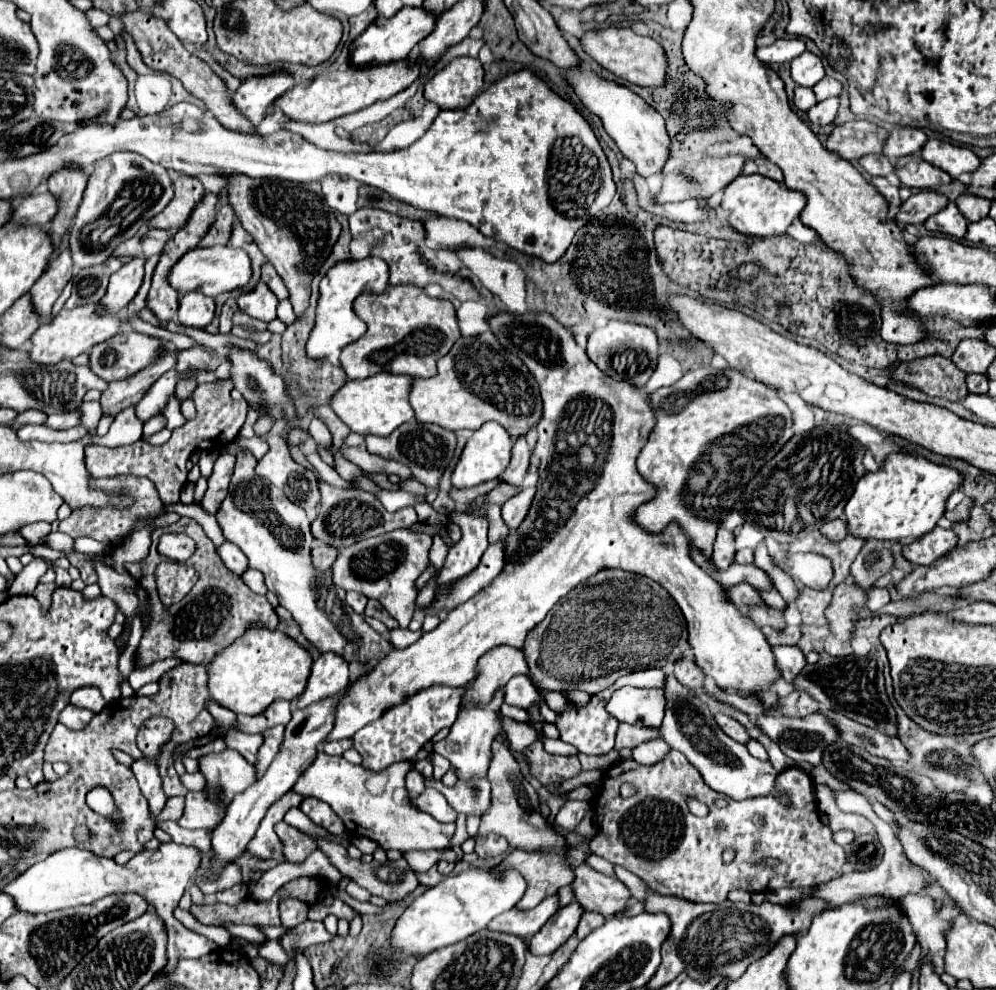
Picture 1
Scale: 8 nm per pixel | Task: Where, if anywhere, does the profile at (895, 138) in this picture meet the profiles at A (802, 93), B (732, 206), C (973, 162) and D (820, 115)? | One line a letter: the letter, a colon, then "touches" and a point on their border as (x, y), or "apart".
A: apart
B: apart
C: touches (923, 146)
D: apart

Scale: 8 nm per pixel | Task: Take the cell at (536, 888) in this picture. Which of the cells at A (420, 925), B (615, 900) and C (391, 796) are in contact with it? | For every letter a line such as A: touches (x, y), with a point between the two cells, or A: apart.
A: touches (519, 874)
B: touches (573, 869)
C: apart

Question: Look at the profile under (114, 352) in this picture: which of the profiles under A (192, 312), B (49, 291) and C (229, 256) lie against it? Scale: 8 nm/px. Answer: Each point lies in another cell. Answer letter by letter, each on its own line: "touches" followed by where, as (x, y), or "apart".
A: apart
B: apart
C: apart

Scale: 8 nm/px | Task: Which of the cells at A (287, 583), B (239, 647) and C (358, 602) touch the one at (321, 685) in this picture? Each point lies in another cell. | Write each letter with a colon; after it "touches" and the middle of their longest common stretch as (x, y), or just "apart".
A: touches (336, 654)
B: touches (306, 683)
C: apart

